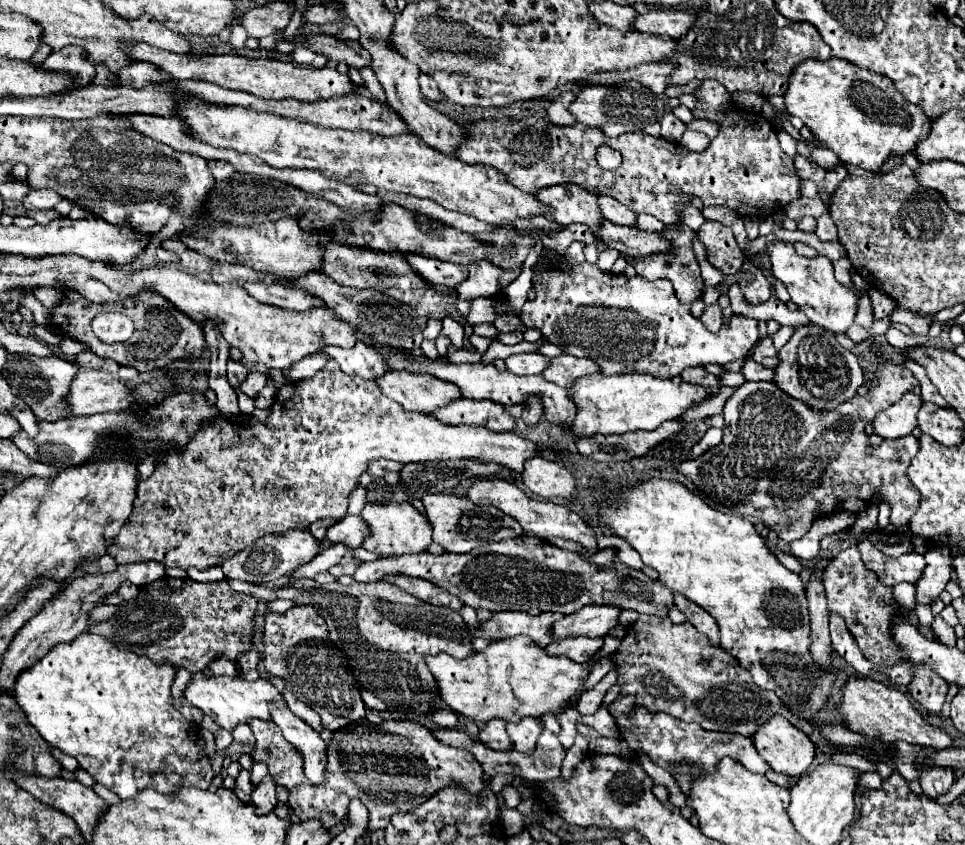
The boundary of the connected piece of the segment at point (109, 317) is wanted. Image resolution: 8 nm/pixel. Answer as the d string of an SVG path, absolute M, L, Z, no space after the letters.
M104 312L98 314L92 322L94 332L108 344L112 342L126 342L134 334L134 324L128 316L118 312Z

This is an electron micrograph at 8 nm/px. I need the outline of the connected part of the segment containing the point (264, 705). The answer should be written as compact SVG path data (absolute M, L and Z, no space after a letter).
M198 672L192 678L192 684L186 688L186 700L200 708L204 714L208 714L220 728L232 732L238 724L246 724L250 718L260 718L260 720L272 720L268 704L272 702L278 708L284 708L286 702L282 694L278 692L276 686L272 686L268 680L260 678L254 682L248 682L244 678L228 678L228 676L212 676L208 678L206 674Z

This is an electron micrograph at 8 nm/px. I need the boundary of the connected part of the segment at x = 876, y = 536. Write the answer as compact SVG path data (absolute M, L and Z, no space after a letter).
M888 524L886 528L874 528L874 530L870 530L868 538L886 556L900 556L900 554L912 552L910 528L908 526Z

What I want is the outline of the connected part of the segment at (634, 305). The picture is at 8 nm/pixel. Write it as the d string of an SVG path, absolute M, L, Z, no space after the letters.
M538 256L538 264L546 266L546 272L534 274L532 284L536 298L528 300L520 312L520 320L526 328L538 328L550 344L562 348L564 354L578 358L590 358L600 366L600 372L610 374L652 374L662 378L674 378L684 368L706 366L706 364L728 364L746 358L752 346L760 340L758 320L748 316L734 316L730 326L722 326L720 332L712 334L690 314L690 306L682 306L674 296L668 280L644 280L642 276L626 278L624 274L606 274L596 264L570 264L566 258Z

